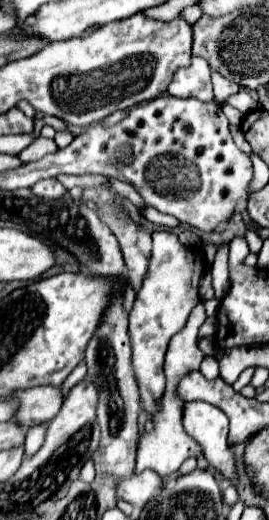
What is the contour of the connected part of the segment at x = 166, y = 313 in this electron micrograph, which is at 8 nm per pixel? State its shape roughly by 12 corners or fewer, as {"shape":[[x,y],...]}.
{"shape":[[173,232],[153,254],[129,314],[141,406],[165,388],[169,340],[201,302],[201,254]]}

